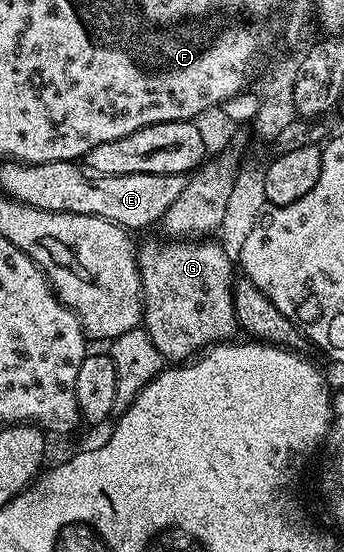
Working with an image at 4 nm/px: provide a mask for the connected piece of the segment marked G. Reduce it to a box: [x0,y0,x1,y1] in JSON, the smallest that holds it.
[138,241,238,361]

